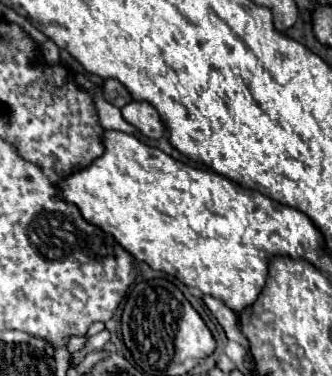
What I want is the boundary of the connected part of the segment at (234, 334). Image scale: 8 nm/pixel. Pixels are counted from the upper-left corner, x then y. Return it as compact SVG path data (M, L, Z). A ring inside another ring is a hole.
M204 295L204 303L206 303L206 307L212 311L212 315L218 319L218 323L222 325L226 337L228 337L230 341L240 343L242 347L248 347L248 341L244 339L244 335L240 333L240 329L238 329L238 325L236 325L234 311L228 309L224 301L220 301L220 299L212 297L212 295Z

